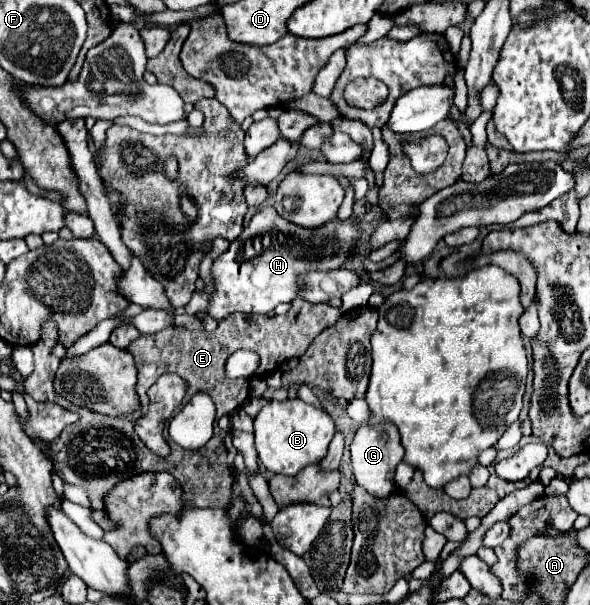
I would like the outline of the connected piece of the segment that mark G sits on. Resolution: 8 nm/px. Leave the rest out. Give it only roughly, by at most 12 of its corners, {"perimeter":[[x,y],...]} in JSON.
{"perimeter":[[392,422],[362,424],[350,444],[360,486],[378,498],[394,488],[404,458]]}

